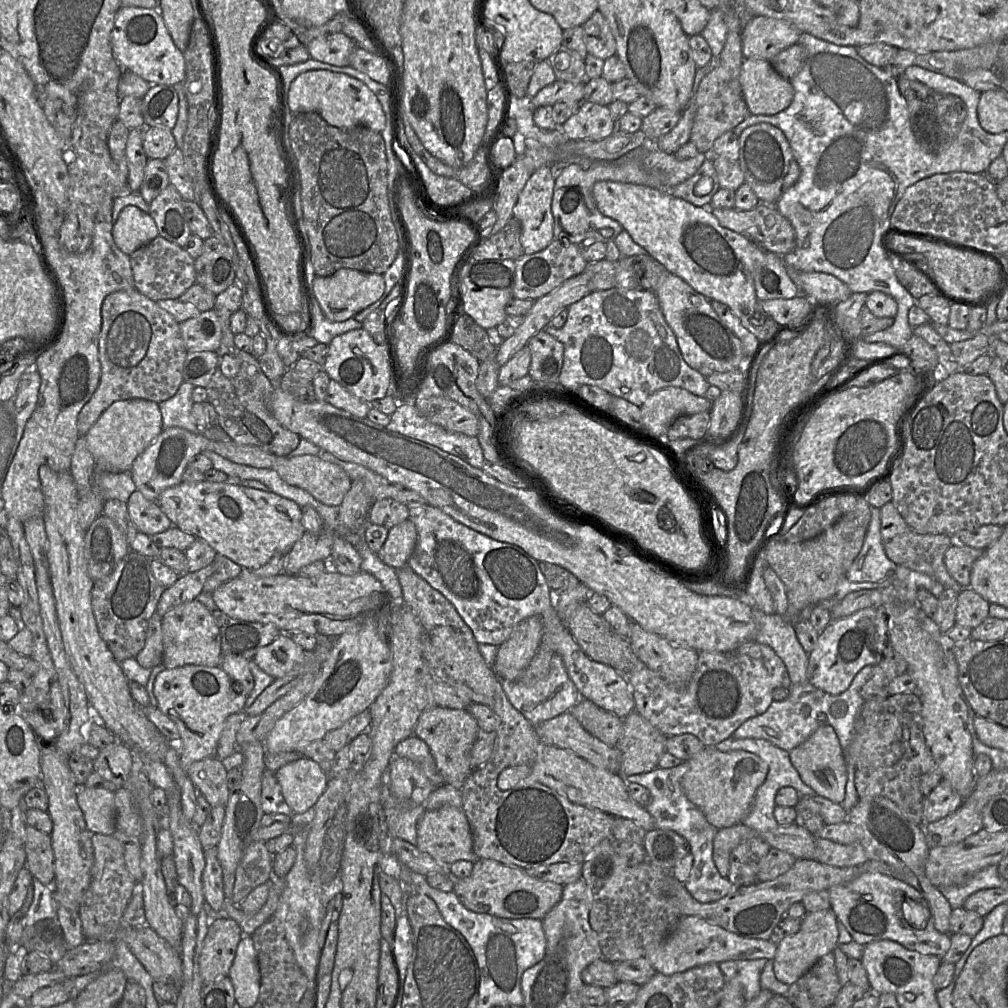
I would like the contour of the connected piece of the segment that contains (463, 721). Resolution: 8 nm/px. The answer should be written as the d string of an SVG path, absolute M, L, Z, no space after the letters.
M434 705L421 713L413 734L429 747L445 783L461 790L464 782L474 770L471 765L470 752L479 732L476 720L468 711Z

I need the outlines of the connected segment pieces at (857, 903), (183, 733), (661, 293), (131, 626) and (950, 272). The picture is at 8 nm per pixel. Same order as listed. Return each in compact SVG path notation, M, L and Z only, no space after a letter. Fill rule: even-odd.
M865 872L850 882L832 886L828 891L831 909L836 917L846 927L853 940L862 945L878 940L893 940L909 950L935 955L939 958L942 958L951 946L950 934L940 933L935 928L934 917L922 894L898 878L881 873ZM904 902L907 903L911 920L906 920L904 916L902 907ZM923 903L928 909L923 914L925 915L924 922L918 924L912 921L913 911L915 904L923 907Z
M184 665L165 669L157 675L154 682L157 707L178 728L180 764L186 772L194 761L215 758L224 721L229 715L244 710L247 697L239 693L233 682L220 666Z
M668 270L661 275L655 294L664 319L677 339L682 357L691 368L705 377L742 369L745 359L742 344L716 314L709 299Z
M130 548L109 575L94 581L91 591L92 611L102 640L106 644L115 643L121 646L132 655L131 658L136 658L145 645L148 622L153 613L156 612L157 603L165 589L155 579L150 562L150 558Z
M902 235L891 236L888 243L895 251L906 253L907 259L915 267L926 276L934 278L945 292L955 298L978 300L992 290L999 281L998 265L989 258Z

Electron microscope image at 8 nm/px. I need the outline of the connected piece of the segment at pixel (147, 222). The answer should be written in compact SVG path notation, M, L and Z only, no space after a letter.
M136 206L124 207L112 226L116 246L129 256L158 235L153 218Z

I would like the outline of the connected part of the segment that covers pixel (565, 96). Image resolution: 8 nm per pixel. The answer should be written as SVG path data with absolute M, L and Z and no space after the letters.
M556 80L554 83L542 88L531 99L531 105L535 109L542 106L553 106L559 101L577 102L581 104L584 101L585 83L572 83Z

